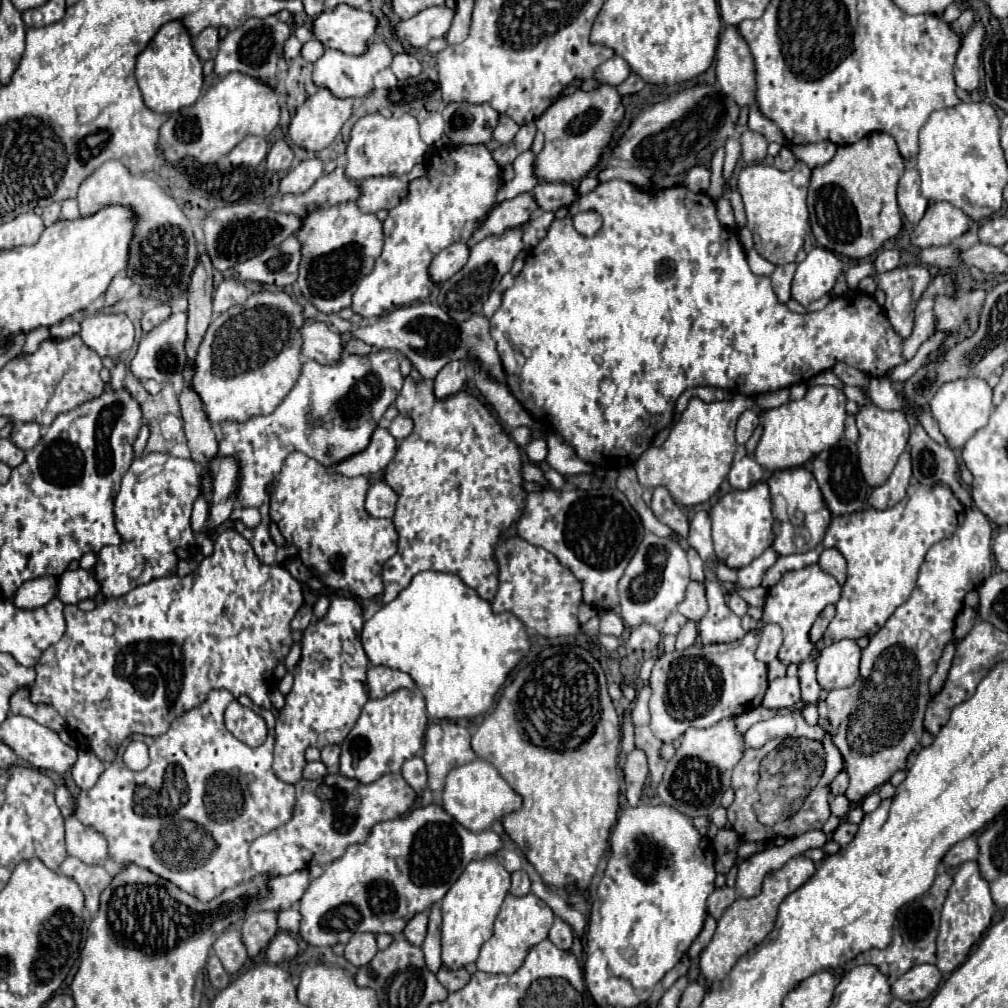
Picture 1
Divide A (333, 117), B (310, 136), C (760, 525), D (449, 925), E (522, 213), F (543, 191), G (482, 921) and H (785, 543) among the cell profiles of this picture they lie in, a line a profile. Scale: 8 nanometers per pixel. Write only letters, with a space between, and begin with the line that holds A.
A B
C
D G
E
F
H

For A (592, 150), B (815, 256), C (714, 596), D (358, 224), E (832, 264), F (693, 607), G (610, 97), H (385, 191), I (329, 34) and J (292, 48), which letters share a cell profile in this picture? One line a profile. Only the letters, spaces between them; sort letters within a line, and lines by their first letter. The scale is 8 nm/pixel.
A G
B E
C
D
F
H
I
J

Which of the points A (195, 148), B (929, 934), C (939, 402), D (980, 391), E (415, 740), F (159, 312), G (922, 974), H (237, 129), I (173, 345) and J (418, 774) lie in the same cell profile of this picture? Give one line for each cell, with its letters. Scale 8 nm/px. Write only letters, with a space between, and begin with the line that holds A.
A H
B
C D
E
F
G
I
J

